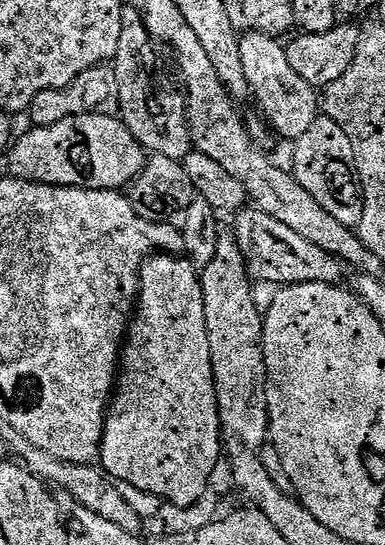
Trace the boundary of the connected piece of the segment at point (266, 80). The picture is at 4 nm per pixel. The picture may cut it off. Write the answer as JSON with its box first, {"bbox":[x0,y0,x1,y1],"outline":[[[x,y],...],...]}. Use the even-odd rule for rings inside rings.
{"bbox":[239,30,320,142],"outline":[[[247,30],[239,36],[240,58],[245,68],[245,78],[251,87],[253,100],[259,103],[265,119],[279,136],[293,142],[320,115],[320,102],[315,89],[289,66],[284,45],[274,35],[258,30]]]}

